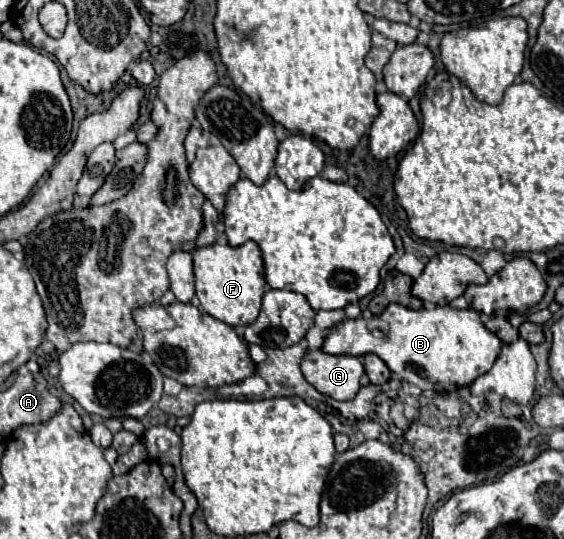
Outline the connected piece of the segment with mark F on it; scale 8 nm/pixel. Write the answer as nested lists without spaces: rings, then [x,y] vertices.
[[[247,241],[241,247],[215,243],[211,247],[197,249],[193,253],[193,267],[197,299],[205,313],[223,323],[229,323],[231,327],[249,325],[257,319],[261,311],[261,297],[265,293],[267,283],[263,277],[261,249],[253,241]]]

